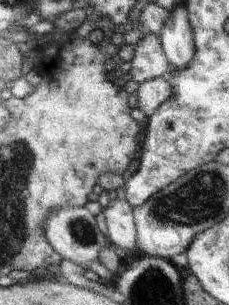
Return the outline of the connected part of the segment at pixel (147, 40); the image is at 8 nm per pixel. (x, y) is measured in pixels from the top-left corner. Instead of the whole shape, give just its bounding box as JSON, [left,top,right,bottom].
[131,32,172,84]

